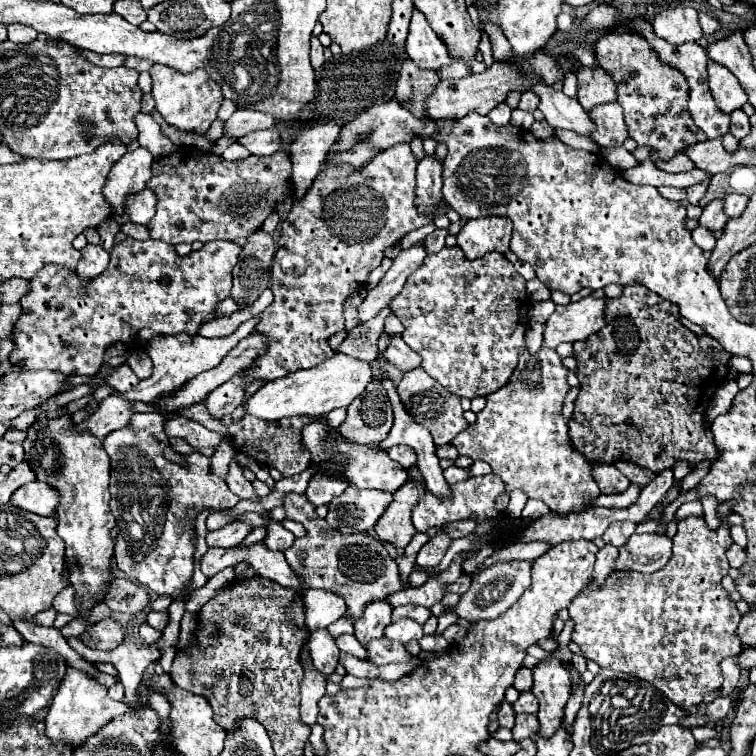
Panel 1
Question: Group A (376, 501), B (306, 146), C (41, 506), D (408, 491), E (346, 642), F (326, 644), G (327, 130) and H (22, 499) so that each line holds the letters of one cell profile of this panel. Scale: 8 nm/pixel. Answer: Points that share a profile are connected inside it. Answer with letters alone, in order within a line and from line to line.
A
B G
C H
D
E
F

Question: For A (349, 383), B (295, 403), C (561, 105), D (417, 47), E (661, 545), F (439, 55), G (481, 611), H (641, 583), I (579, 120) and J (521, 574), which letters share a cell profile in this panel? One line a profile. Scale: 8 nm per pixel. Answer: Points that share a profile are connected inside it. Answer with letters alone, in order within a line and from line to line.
A B
C I
D F
E
G J
H

